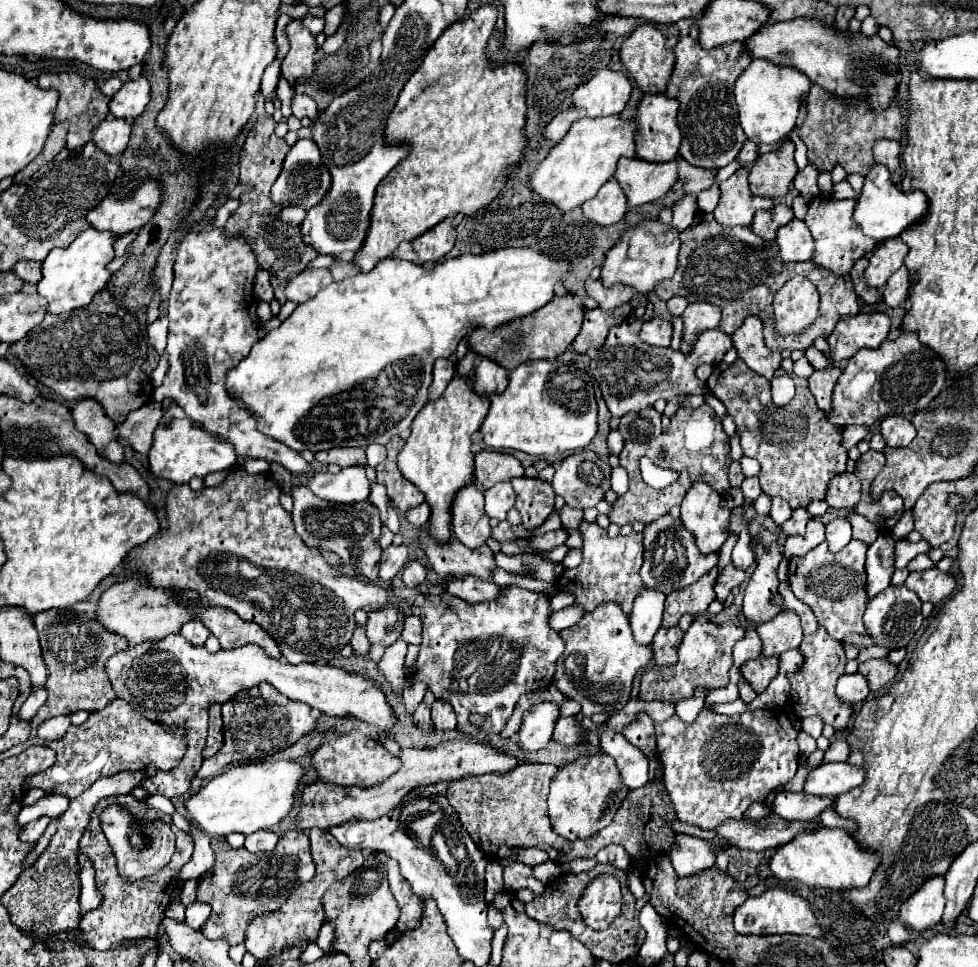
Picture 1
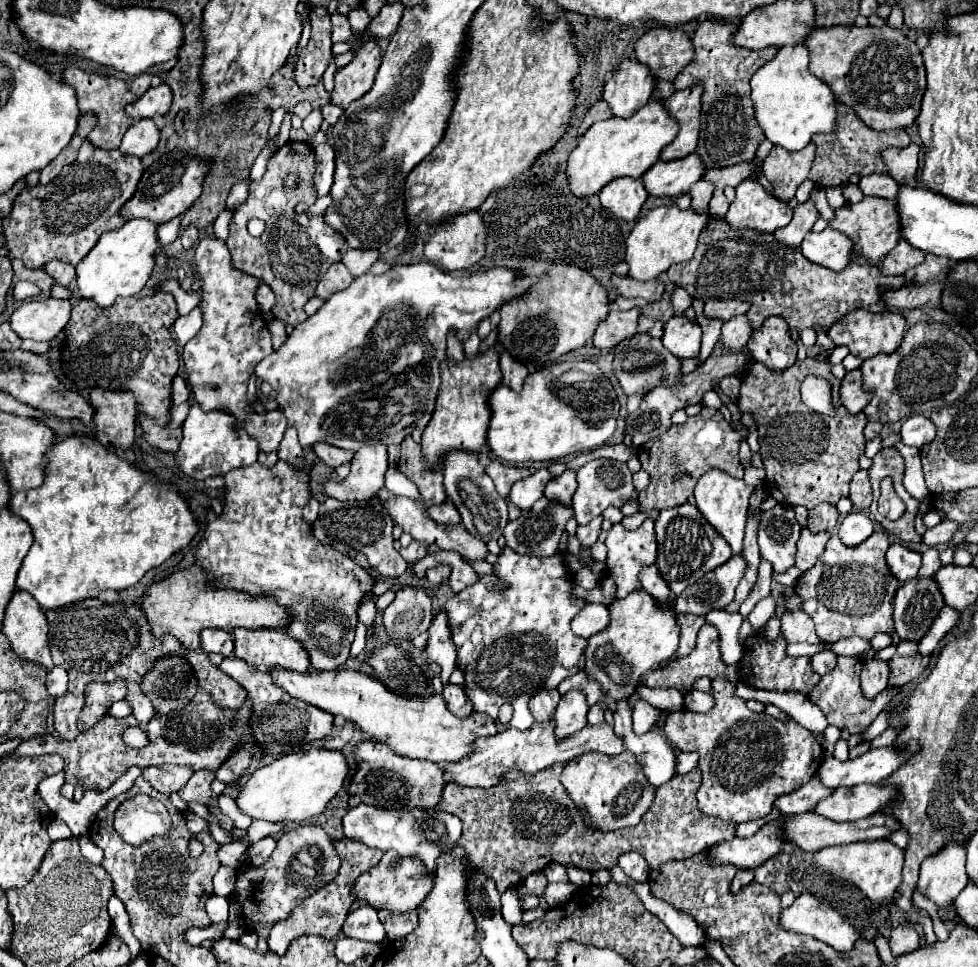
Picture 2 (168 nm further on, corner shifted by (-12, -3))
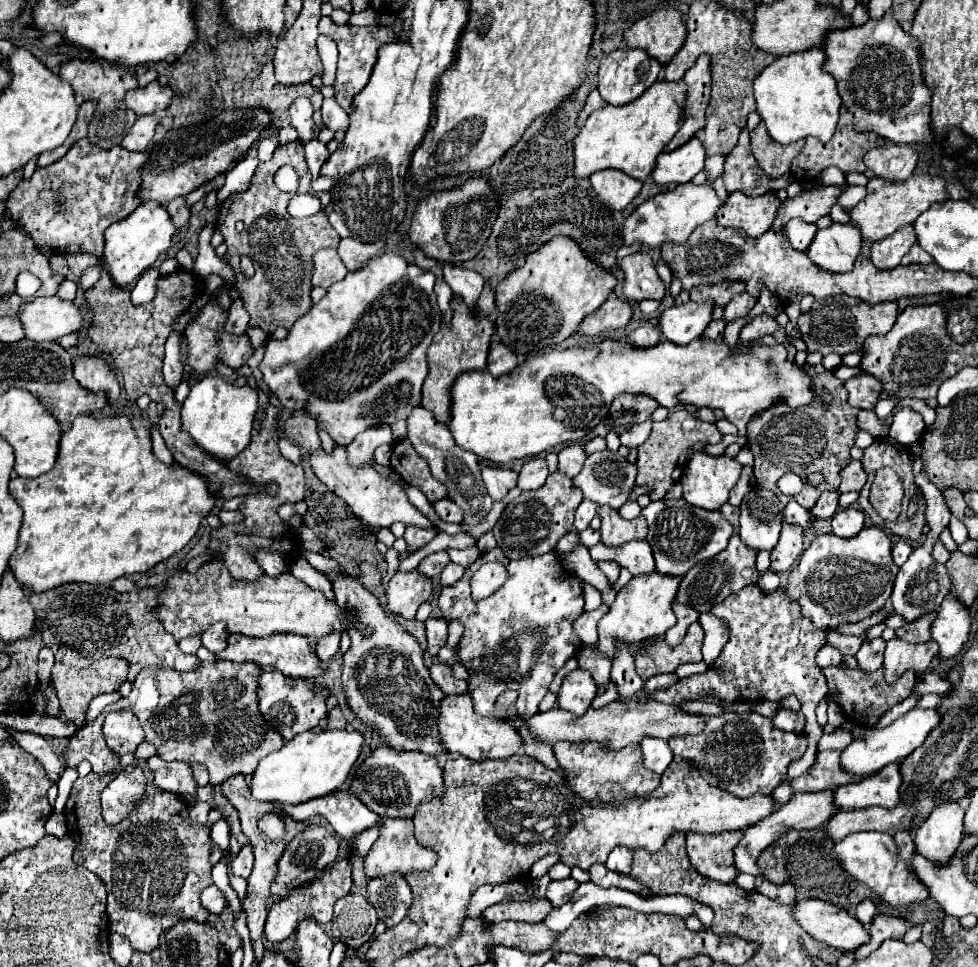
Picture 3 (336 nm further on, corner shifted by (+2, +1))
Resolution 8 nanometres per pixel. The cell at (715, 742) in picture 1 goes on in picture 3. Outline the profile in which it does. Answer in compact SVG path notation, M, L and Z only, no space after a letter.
M718 700L716 704L724 710L724 714L698 714L706 720L704 732L698 736L674 736L674 740L668 740L672 752L686 762L694 762L704 780L718 784L718 788L726 788L726 792L738 798L770 794L788 778L790 762L804 756L808 748L806 736L776 730L770 718L756 712L738 714L732 710L734 704L724 704L724 700Z

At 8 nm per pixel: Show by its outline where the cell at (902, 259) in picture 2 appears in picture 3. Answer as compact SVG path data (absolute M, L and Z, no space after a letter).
M904 226L898 232L894 232L892 236L884 238L880 242L874 242L870 248L870 252L872 252L870 260L878 268L894 268L900 264L902 256L912 248L914 242L916 242L914 228Z

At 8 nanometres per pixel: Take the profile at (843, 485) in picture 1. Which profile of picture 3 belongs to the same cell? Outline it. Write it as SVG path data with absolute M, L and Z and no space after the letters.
M852 460L840 474L842 474L842 484L838 488L840 492L860 492L862 486L866 484L866 474L858 460Z

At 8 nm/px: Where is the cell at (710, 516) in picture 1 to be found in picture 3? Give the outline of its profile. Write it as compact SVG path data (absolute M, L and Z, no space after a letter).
M696 452L682 476L682 498L704 510L720 510L740 480L740 472L742 468L734 458Z

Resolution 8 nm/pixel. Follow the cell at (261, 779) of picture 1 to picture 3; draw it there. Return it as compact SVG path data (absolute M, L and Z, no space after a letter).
M318 730L304 732L286 742L280 750L268 754L258 762L258 768L250 776L250 794L260 802L278 804L304 804L306 800L326 796L334 792L352 770L364 734L356 730Z

